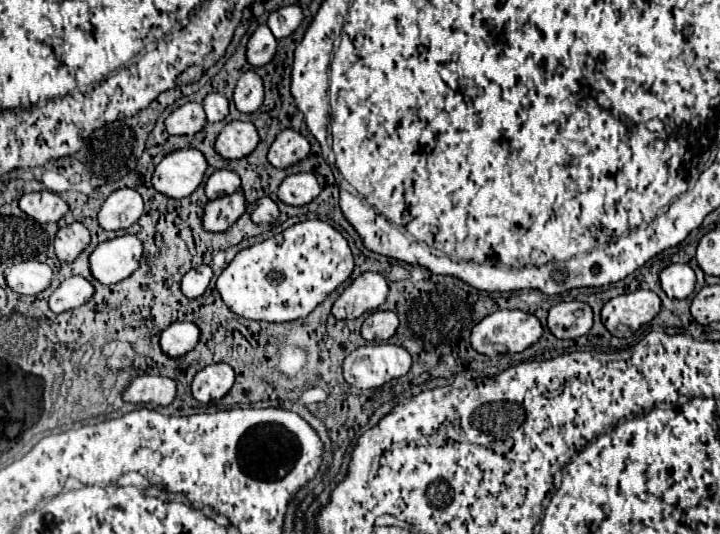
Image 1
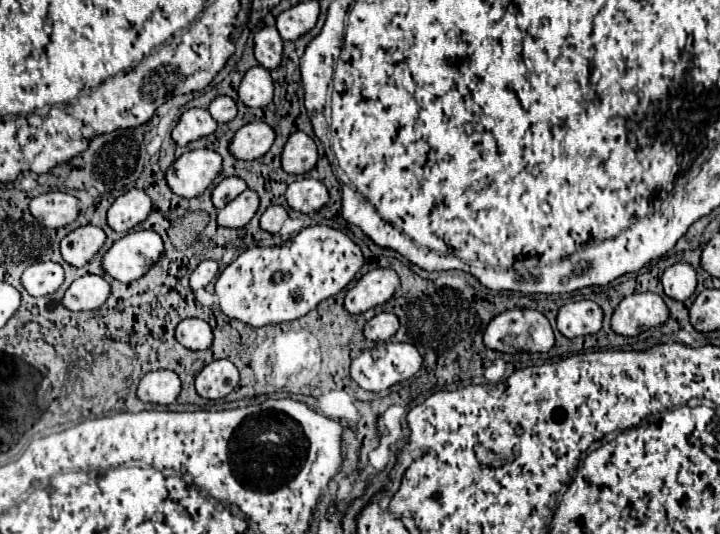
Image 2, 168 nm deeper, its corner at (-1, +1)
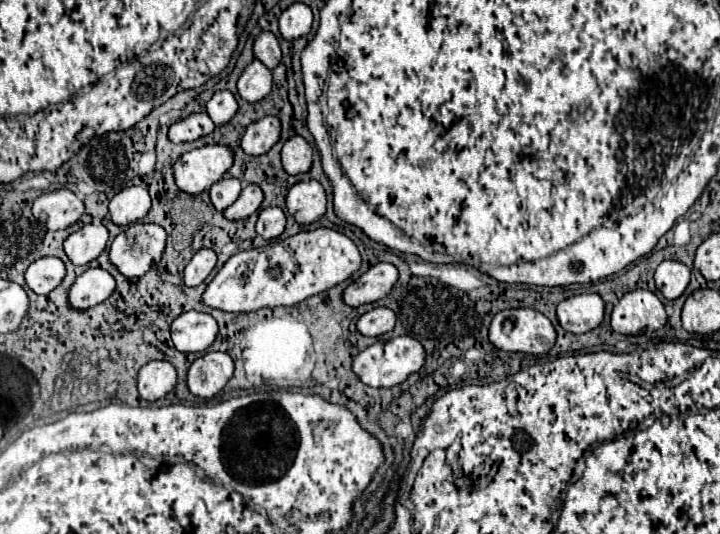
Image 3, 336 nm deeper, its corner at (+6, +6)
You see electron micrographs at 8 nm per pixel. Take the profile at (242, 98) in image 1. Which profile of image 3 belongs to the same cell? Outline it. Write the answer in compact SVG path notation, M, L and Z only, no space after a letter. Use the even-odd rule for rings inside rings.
M259 59L249 63L249 67L241 73L237 81L237 91L245 101L261 101L269 95L271 87L271 71Z

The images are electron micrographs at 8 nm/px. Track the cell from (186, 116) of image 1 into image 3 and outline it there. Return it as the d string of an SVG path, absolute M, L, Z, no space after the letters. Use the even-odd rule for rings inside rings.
M205 111L191 113L189 117L173 123L169 127L169 139L173 143L183 143L183 141L195 141L203 135L209 135L215 129L215 123Z

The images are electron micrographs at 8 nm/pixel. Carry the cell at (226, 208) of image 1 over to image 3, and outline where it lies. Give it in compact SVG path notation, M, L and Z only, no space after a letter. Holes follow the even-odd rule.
M245 185L239 199L223 211L223 217L229 221L247 219L261 207L261 201L263 201L263 191L259 189L259 185Z

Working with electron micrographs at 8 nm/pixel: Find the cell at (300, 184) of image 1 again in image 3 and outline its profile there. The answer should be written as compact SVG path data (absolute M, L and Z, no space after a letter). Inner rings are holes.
M309 179L309 181L299 181L291 185L287 191L287 211L301 223L313 223L317 217L323 217L325 213L325 189L321 187L319 181Z

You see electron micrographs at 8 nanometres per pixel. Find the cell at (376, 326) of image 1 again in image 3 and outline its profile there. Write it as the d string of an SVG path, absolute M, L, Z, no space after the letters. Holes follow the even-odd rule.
M375 307L367 313L363 313L357 321L359 333L365 337L379 337L395 327L395 313L387 307Z

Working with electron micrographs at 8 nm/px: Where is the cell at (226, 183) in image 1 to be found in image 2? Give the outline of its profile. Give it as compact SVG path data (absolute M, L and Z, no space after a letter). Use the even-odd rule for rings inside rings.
M224 178L214 190L212 190L212 202L214 206L220 210L224 208L230 200L234 200L238 194L242 194L246 190L246 182L242 182L242 178Z

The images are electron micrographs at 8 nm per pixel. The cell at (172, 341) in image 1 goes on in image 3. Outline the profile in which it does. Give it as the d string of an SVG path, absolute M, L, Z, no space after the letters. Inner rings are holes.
M187 311L171 323L171 339L177 351L201 353L217 337L217 321L209 313Z

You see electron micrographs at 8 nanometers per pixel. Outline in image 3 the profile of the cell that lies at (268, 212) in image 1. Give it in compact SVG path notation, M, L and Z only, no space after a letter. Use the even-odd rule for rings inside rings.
M267 207L261 209L257 219L257 233L265 239L275 239L285 229L285 213L279 207Z

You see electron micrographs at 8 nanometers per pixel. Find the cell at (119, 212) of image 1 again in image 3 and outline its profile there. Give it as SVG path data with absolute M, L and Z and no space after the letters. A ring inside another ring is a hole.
M127 187L109 201L109 219L115 225L131 225L143 219L151 209L149 191L145 187Z

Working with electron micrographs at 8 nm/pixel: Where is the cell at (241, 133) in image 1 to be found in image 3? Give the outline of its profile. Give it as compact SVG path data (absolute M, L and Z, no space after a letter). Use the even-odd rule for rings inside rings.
M267 115L247 125L245 133L241 135L241 149L247 155L263 155L277 143L279 133L281 133L279 119Z

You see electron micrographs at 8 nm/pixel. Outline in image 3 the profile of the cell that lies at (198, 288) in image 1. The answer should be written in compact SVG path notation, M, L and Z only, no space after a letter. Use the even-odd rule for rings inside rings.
M211 249L197 251L185 267L185 279L183 279L185 285L187 287L197 287L199 283L203 283L209 277L209 273L213 271L215 263L217 263L215 251L211 251Z

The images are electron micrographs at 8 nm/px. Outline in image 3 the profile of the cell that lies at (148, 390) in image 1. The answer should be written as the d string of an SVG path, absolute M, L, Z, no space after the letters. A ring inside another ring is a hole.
M151 361L139 369L139 395L145 401L157 401L175 387L175 381L177 373L169 361Z

